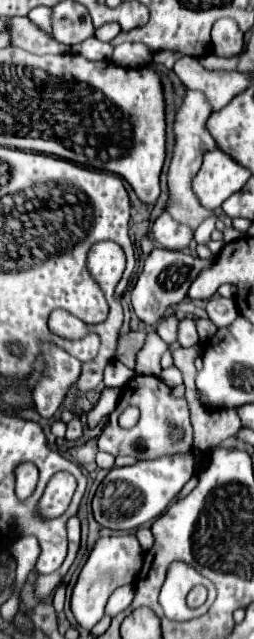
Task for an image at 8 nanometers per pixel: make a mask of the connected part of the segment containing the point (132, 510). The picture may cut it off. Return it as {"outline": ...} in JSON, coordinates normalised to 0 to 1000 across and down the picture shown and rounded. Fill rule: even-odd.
{"outline":[[[732,709],[685,715],[630,715],[606,721],[543,721],[512,731],[449,731],[409,746],[370,775],[370,812],[425,828],[472,831],[543,828],[559,818],[614,812],[685,784],[732,753],[764,743],[764,725],[772,715],[756,709]]]}

